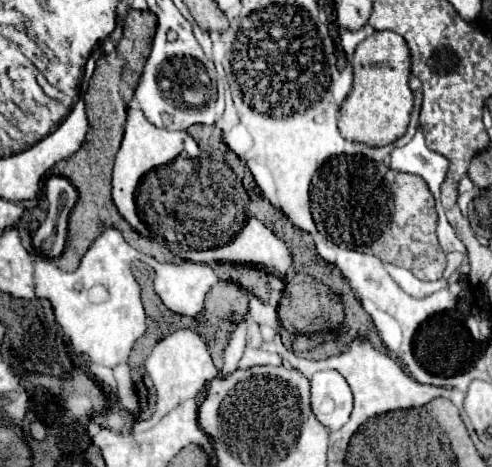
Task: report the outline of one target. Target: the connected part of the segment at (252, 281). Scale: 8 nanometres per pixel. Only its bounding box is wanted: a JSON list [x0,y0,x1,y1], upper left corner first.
[214,262,270,302]

